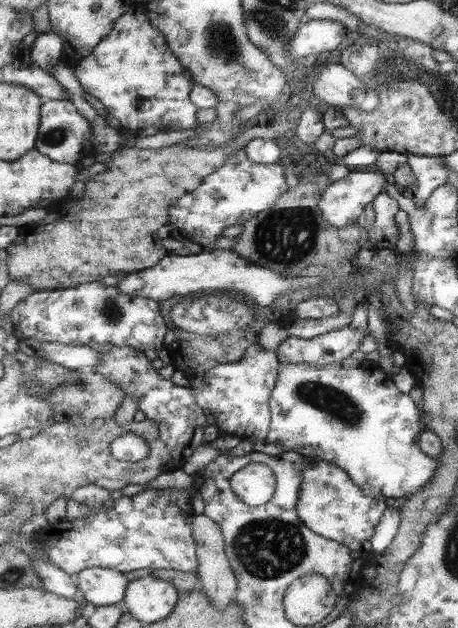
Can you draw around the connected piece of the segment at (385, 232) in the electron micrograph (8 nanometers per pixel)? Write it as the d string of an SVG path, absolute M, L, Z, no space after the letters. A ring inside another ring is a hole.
M382 192L372 204L376 211L376 221L368 232L368 246L373 251L382 247L394 249L396 242L400 240L400 226L396 222L396 214L401 210L398 201L387 192Z

